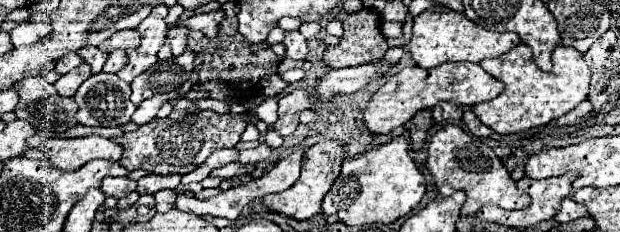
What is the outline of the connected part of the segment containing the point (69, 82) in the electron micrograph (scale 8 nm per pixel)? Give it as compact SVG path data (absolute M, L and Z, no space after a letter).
M83 62L81 66L77 66L75 70L63 74L63 76L57 80L57 84L55 84L57 94L59 94L59 96L75 96L77 88L79 88L89 76L91 76L91 68L89 68L89 64Z

